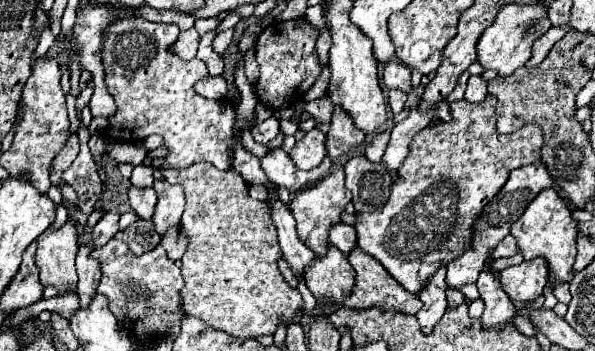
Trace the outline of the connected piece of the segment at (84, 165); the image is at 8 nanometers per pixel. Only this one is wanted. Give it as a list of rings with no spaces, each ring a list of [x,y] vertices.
[[[80,124],[78,128],[78,140],[80,140],[80,154],[78,158],[70,164],[68,170],[62,172],[62,180],[74,188],[78,194],[78,208],[86,214],[92,212],[94,202],[100,194],[100,176],[96,172],[92,154],[88,150],[88,140],[90,132],[86,126]]]

